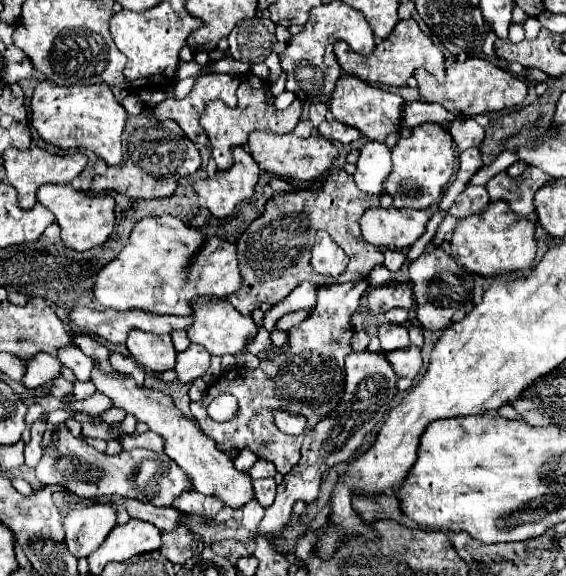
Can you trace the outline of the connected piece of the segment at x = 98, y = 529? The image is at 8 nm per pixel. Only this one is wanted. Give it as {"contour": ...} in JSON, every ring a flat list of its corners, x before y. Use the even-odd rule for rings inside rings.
{"contour":[[89,503,75,507,63,521,65,543,71,555,87,557,93,553,115,527,117,511,107,503]]}

